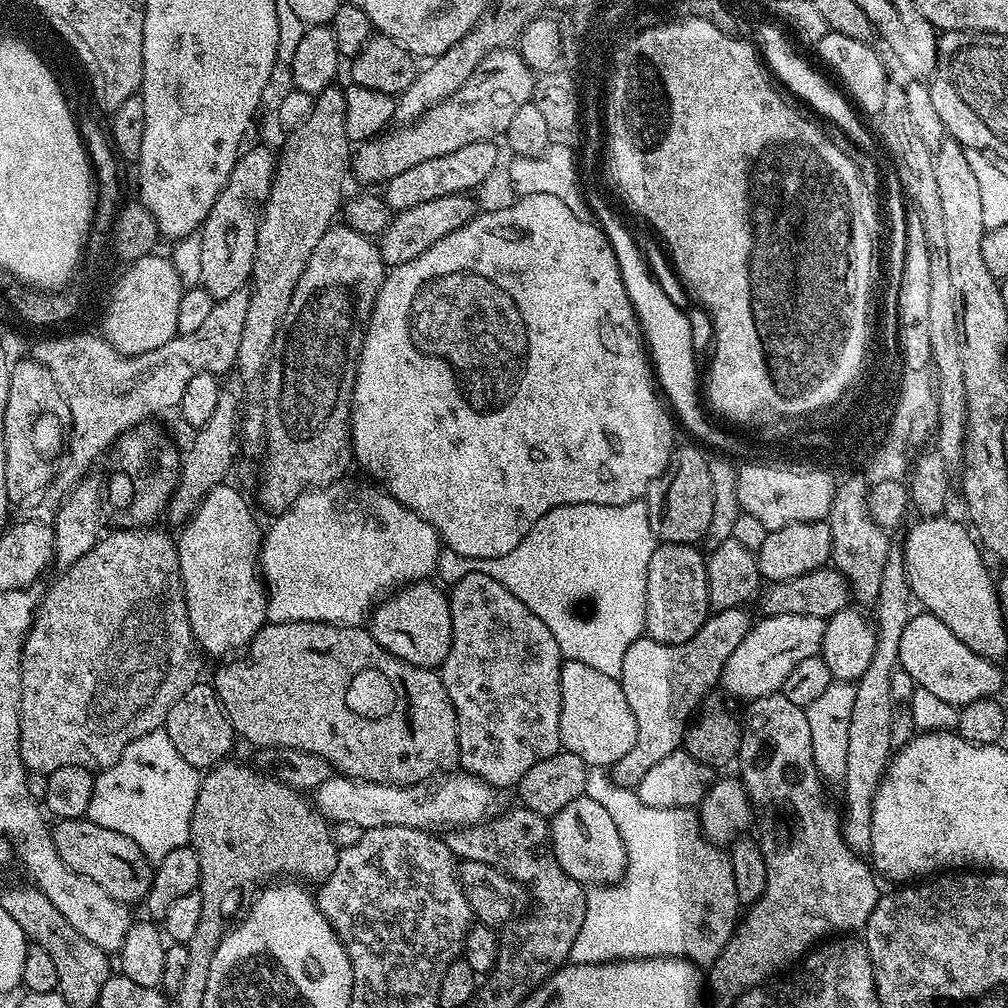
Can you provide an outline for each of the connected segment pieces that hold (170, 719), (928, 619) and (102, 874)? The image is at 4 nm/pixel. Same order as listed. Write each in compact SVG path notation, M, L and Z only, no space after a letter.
M198 682L170 706L170 714L164 719L164 731L170 734L170 742L198 770L208 770L221 763L229 755L232 743L237 743L236 731L232 729L232 723L224 713L222 702L218 698L215 687L211 683Z
M917 611L913 615L911 622L902 630L902 642L898 642L899 667L915 682L919 687L930 690L934 698L942 698L942 702L950 702L957 706L963 706L975 700L986 700L997 695L996 691L1004 684L1004 676L1000 673L999 663L987 660L979 652L970 650L962 638L957 638L937 616L931 616L929 612Z
M81 818L79 820L61 820L55 825L56 829L51 829L52 845L62 858L62 862L74 874L82 874L82 878L90 878L90 882L98 882L110 898L129 906L135 906L136 903L147 901L148 891L152 885L152 873L154 871L153 861L142 854L142 850L126 834L118 834L118 830L106 830L106 826L98 826L92 820Z

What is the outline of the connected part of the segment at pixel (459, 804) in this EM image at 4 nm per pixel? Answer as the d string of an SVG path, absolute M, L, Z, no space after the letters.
M453 770L420 784L379 784L333 774L326 782L322 782L322 786L314 789L316 809L333 825L351 822L363 829L382 826L425 830L468 828L472 824L483 824L497 815L496 796L497 789L491 784L463 770Z

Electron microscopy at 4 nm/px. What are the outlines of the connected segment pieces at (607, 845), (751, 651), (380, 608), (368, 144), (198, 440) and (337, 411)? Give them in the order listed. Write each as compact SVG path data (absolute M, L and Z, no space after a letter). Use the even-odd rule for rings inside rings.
M580 796L570 802L570 806L562 806L562 810L551 817L550 827L552 849L558 858L558 866L562 866L562 870L566 870L570 878L603 886L615 884L624 875L628 859L622 834L618 834L618 826L614 826L606 809L598 806L598 802L594 802L589 796Z
M778 614L757 619L746 638L738 642L734 654L730 654L720 675L722 688L743 702L779 693L798 662L820 655L825 623L824 618L809 614Z
M417 580L397 587L391 595L373 607L370 613L372 637L391 656L405 660L415 668L439 669L452 645L448 596L445 589L440 588L435 588L428 580Z
M500 48L497 52L491 52L480 61L474 74L466 78L466 82L457 92L450 94L442 102L434 104L411 124L393 127L387 134L357 143L350 157L351 175L353 177L356 175L364 184L383 186L390 178L394 178L394 174L402 174L402 170L410 170L410 166L418 166L430 158L442 158L442 154L454 154L454 150L462 150L462 146L470 146L470 142L495 141L496 136L503 137L510 126L510 118L514 118L514 114L523 104L531 101L533 83L534 73L526 66L519 51Z
M228 390L221 391L218 398L218 406L214 414L201 428L195 429L192 441L188 449L183 449L180 458L180 479L176 481L176 490L172 493L172 499L168 501L166 520L175 526L187 524L188 519L196 513L198 506L206 498L214 486L225 483L229 479L228 471L232 468L232 459L238 452L238 412L236 416L236 396Z
M336 222L326 230L326 234L322 234L318 246L314 246L314 254L310 254L310 262L306 262L306 270L302 270L302 278L298 278L298 286L294 286L294 298L290 298L290 306L278 326L278 334L272 343L272 355L268 357L266 373L266 384L269 384L268 392L272 395L268 404L266 403L264 413L266 452L276 457L264 464L264 477L260 480L260 504L264 508L269 508L272 514L279 514L285 508L289 508L302 493L309 491L309 489L325 488L327 484L345 479L347 472L344 471L350 466L353 467L350 421L352 419L352 395L356 381L356 367L360 361L360 351L364 345L364 331L368 328L368 319L372 317L372 307L378 298L378 290L382 286L385 275L386 265L380 256L379 247L369 237L363 236L361 232L354 230L349 224Z

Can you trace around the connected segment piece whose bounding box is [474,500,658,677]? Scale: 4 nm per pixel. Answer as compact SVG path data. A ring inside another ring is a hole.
M644 500L626 502L626 506L567 504L542 514L510 554L477 560L474 568L506 586L518 602L530 606L530 610L546 622L546 630L554 634L554 642L558 642L564 660L586 662L586 666L594 666L594 670L602 670L602 674L619 677L622 658L630 642L645 635L646 574L657 543L654 530L650 530Z

